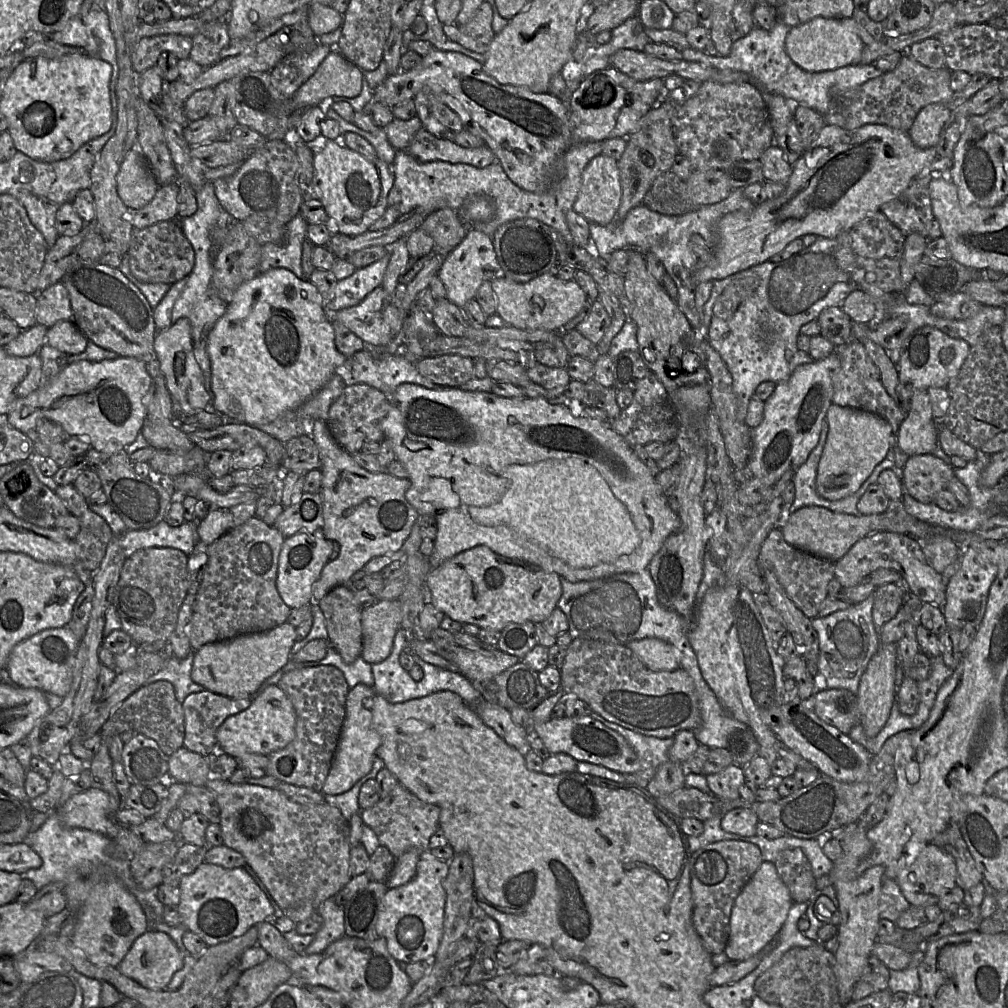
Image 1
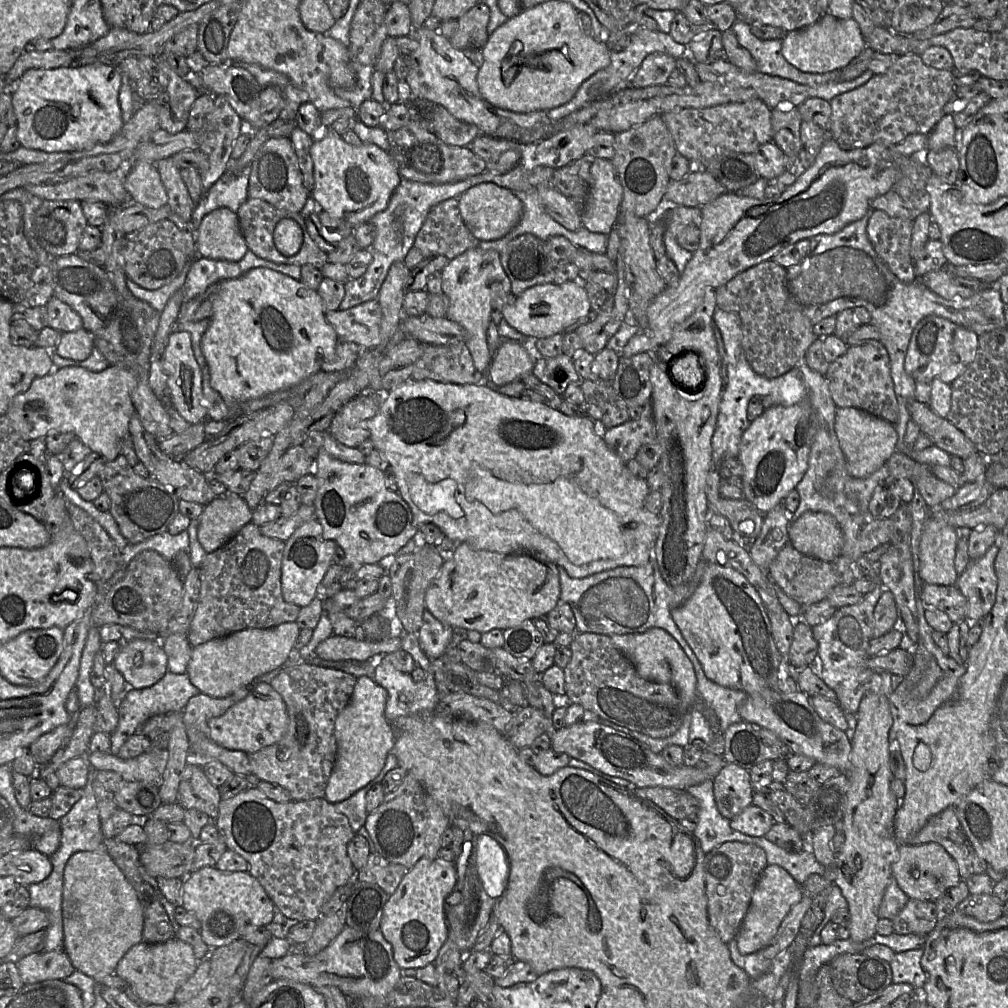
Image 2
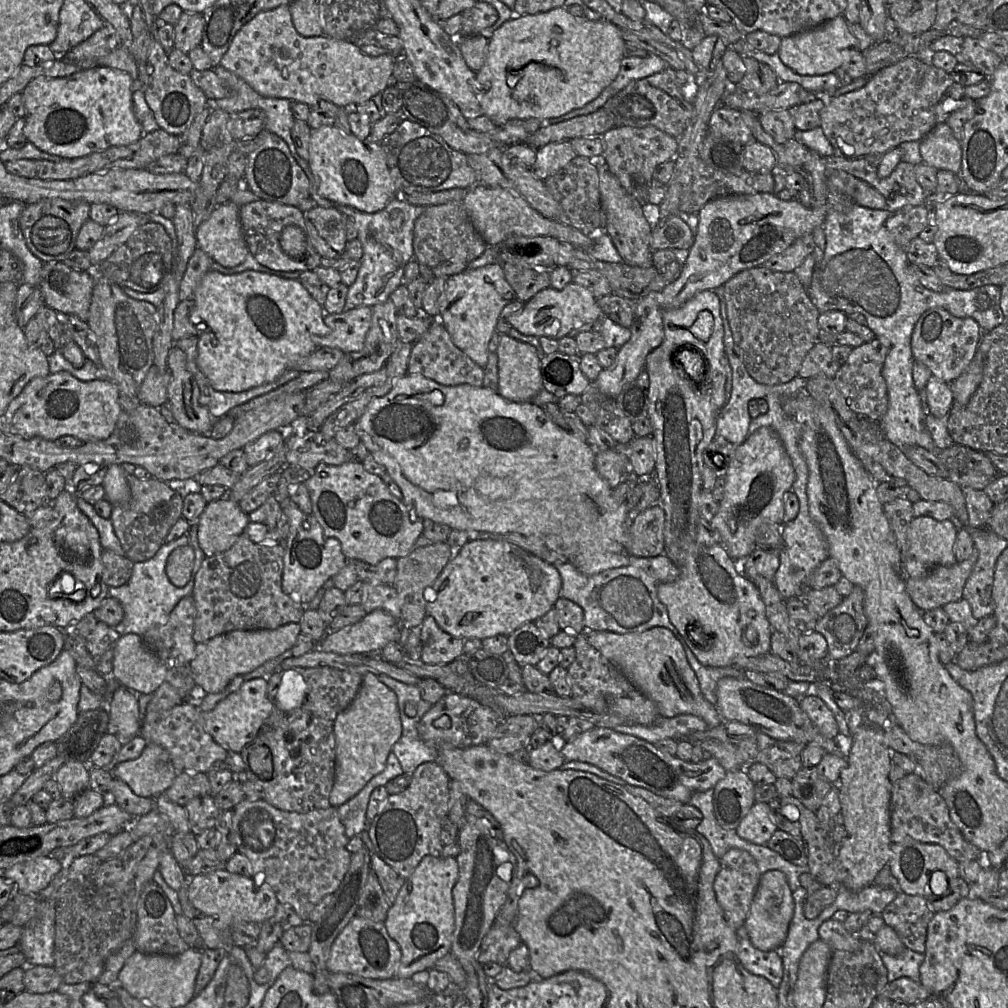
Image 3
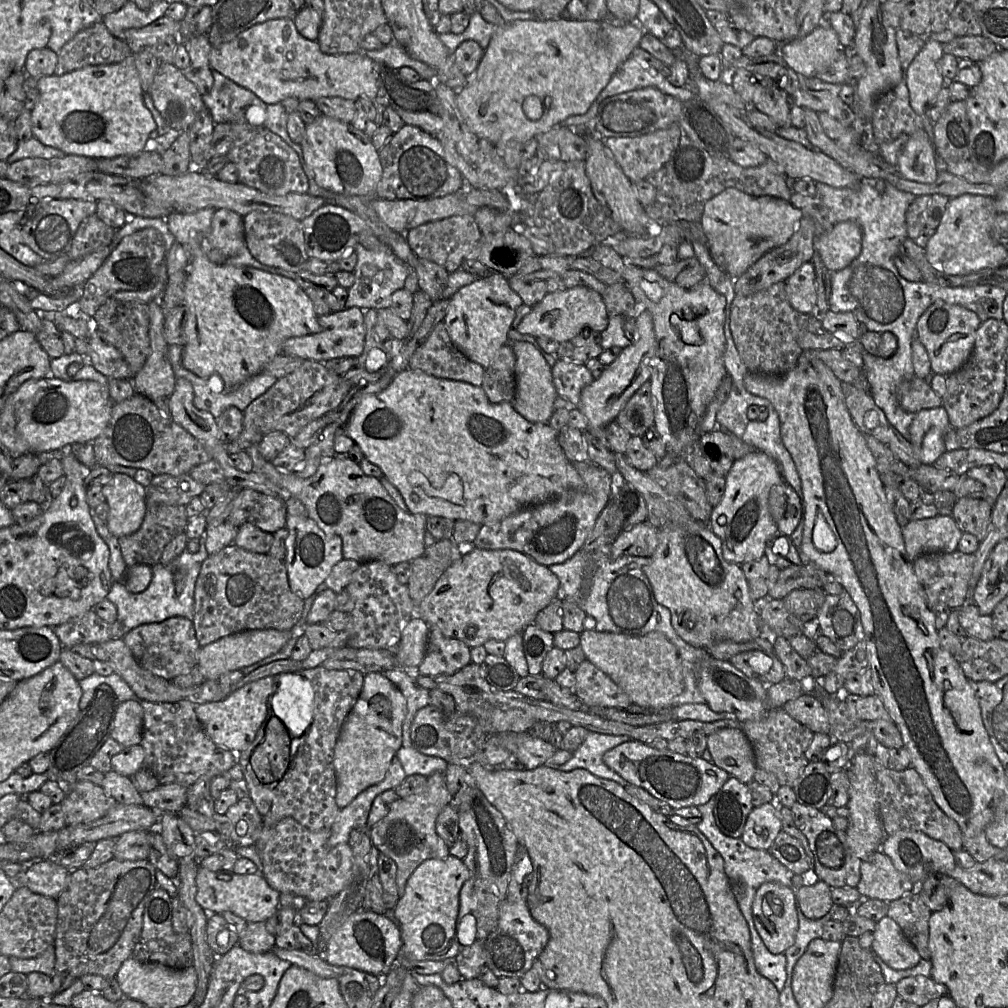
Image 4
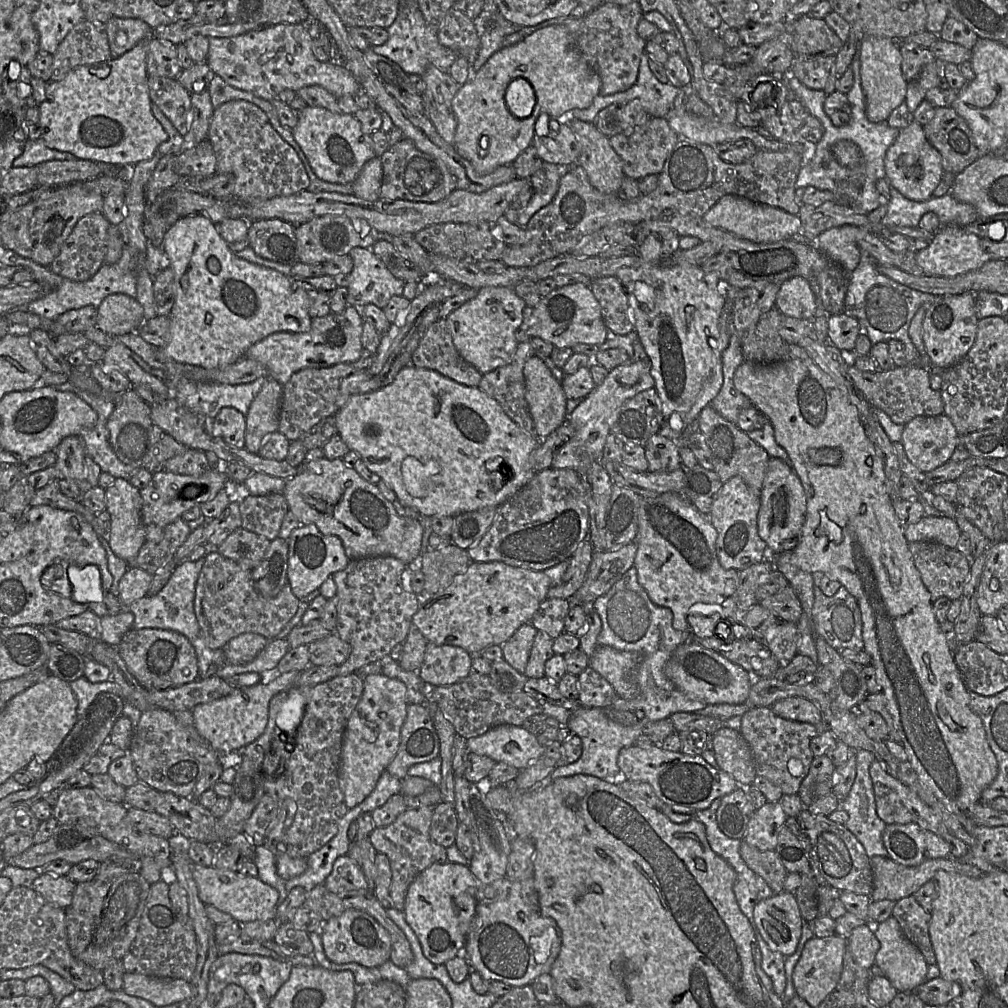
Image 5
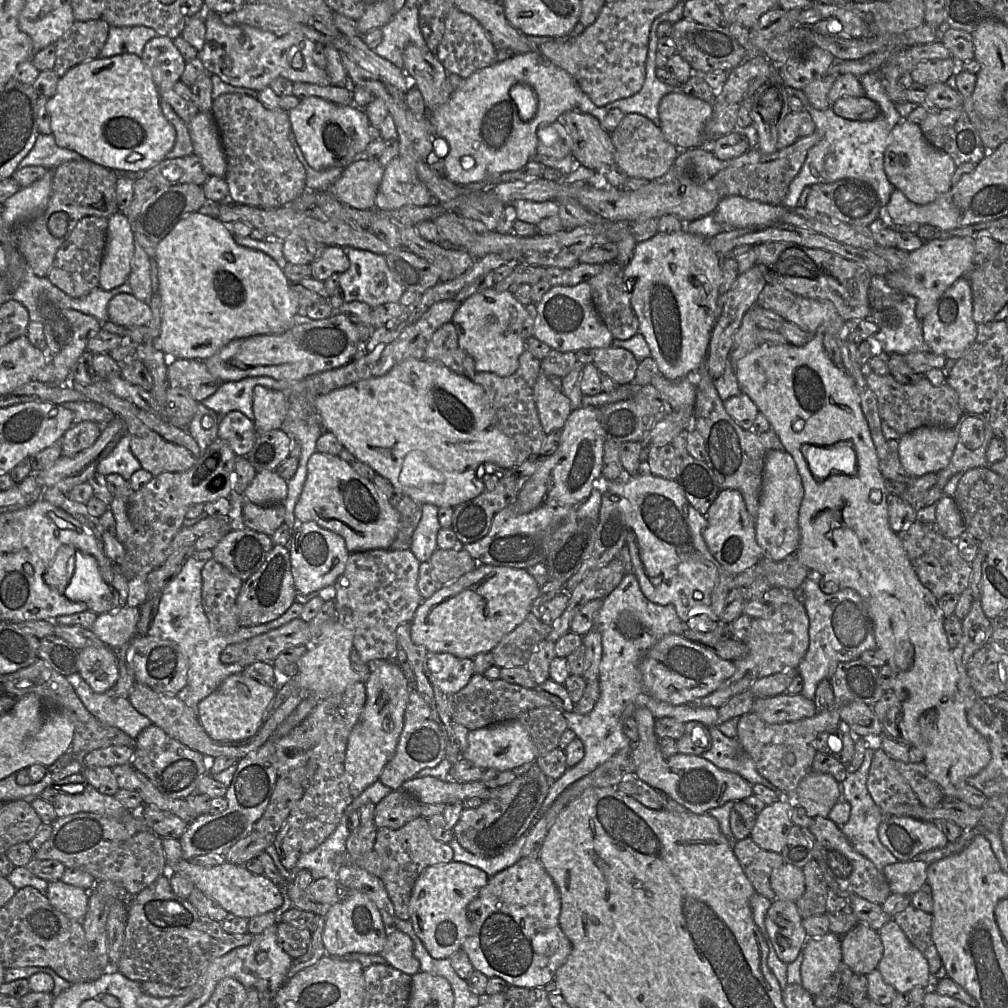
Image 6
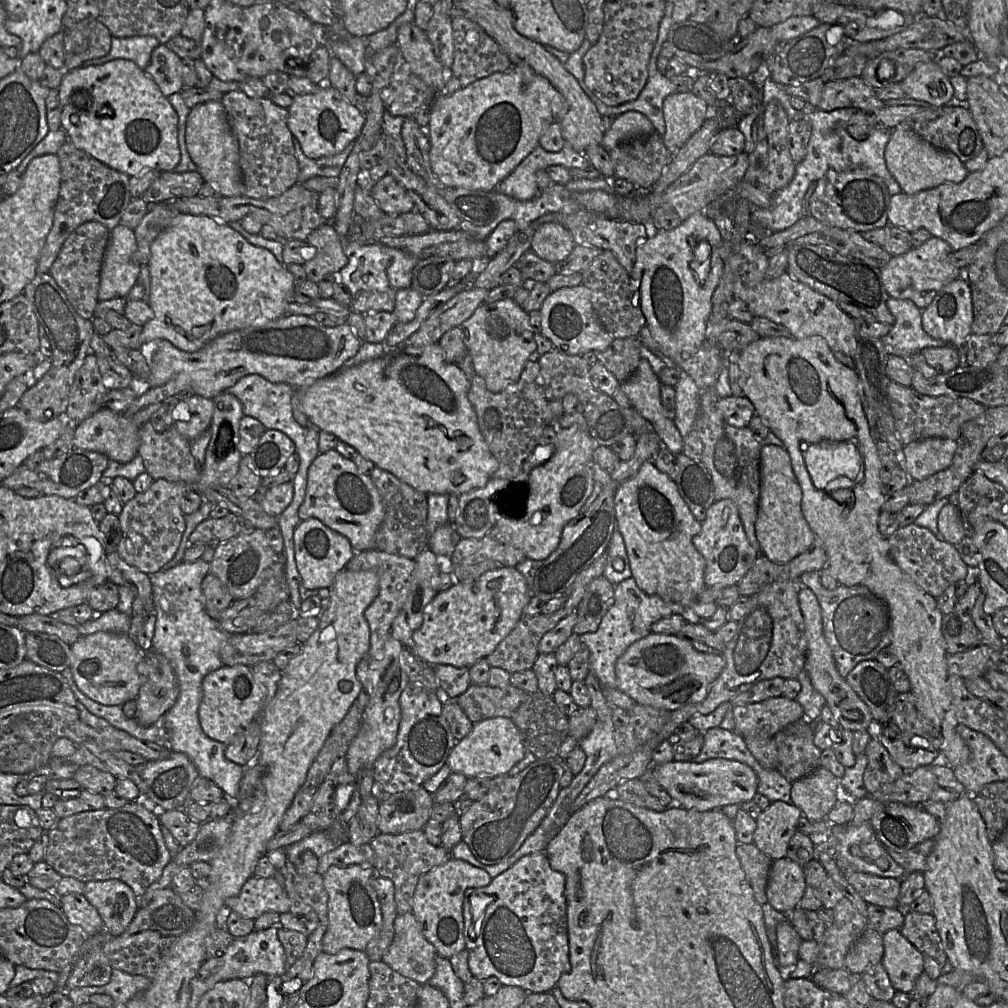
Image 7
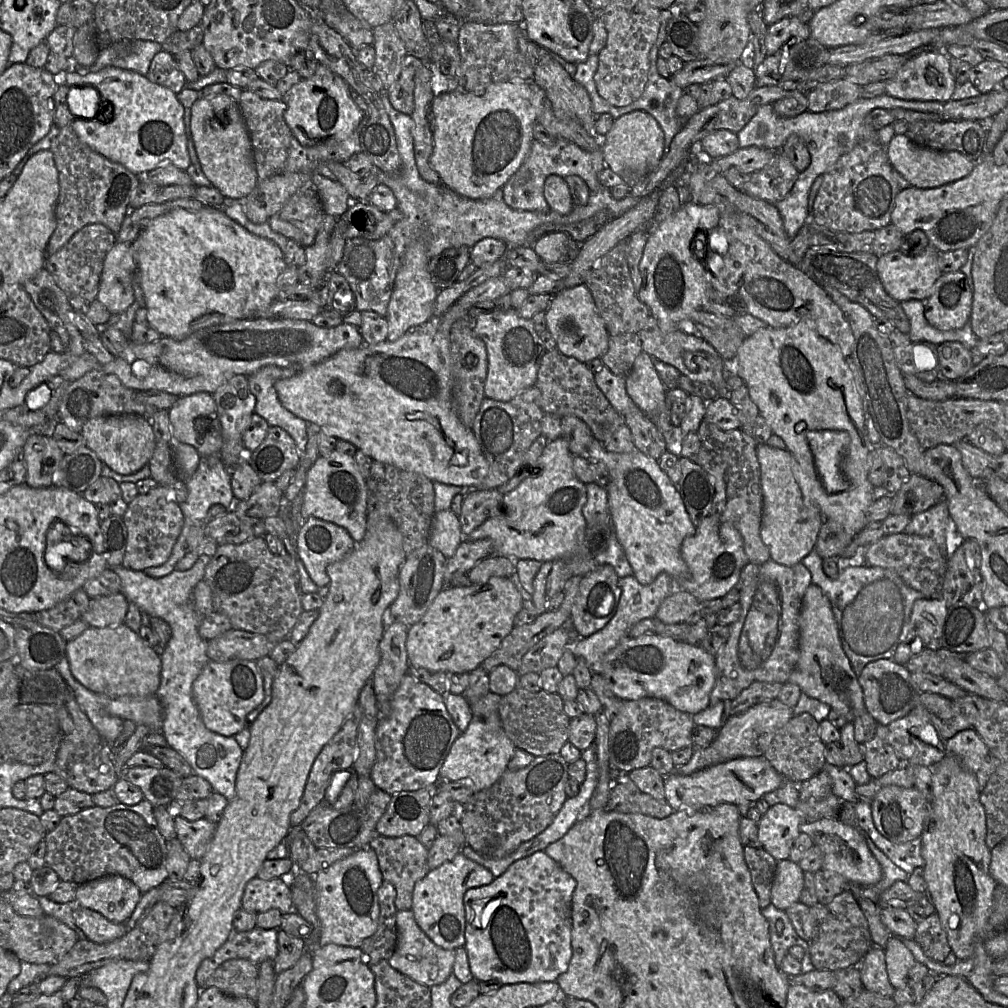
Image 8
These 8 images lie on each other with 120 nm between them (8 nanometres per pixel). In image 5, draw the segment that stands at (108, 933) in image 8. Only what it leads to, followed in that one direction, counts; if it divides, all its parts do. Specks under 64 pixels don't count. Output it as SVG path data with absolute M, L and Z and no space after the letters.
M43 872L34 880L32 888L51 905L65 909L73 900L76 883L66 875Z

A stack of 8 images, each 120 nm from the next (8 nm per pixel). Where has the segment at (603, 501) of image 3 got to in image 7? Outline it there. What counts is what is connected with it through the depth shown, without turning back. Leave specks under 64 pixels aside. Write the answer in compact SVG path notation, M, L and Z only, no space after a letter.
M438 343L388 349L389 353L380 358L320 378L305 387L300 393L300 403L309 421L418 491L460 496L484 487L499 468L499 462L489 450L468 398L471 380L457 364L446 362Z

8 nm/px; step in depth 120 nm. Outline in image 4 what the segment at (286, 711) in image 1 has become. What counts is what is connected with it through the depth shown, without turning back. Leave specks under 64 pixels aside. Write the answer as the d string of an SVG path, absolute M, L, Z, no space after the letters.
M267 676L233 691L226 698L195 706L195 713L208 737L218 746L239 753L249 746L269 713L269 699L275 690L276 676Z

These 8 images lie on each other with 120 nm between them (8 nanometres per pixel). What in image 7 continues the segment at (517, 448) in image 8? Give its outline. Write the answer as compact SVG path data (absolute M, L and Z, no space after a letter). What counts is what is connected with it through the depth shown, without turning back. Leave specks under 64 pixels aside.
M538 357L530 359L519 378L508 385L503 391L494 393L488 390L485 380L478 374L471 379L471 388L468 398L476 412L479 429L493 456L499 462L499 468L491 477L512 480L523 471L525 460L534 452L544 430L552 423L552 413L549 402L544 395L544 379L541 374Z

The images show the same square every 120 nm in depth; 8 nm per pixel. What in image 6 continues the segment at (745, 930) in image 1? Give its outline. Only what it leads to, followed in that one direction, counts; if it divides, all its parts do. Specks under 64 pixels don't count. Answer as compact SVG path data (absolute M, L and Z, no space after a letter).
M773 900L764 922L778 958L785 964L793 962L808 939L796 903Z

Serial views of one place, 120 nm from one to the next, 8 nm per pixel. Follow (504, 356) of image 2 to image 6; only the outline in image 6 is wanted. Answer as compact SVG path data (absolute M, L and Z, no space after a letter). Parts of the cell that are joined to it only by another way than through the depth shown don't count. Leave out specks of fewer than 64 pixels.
M543 372L539 374L535 382L534 397L544 432L548 435L554 430L562 430L574 409L571 406L569 398L562 392L562 390L556 388L549 377L547 377Z

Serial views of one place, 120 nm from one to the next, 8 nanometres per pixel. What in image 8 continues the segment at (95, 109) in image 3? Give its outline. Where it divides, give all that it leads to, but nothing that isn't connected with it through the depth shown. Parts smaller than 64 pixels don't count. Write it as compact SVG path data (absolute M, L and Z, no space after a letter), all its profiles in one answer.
M72 62L72 68L58 77L60 83L69 87L92 87L98 91L103 101L102 118L74 118L71 122L73 130L83 143L107 159L122 164L137 176L144 176L162 164L173 164L183 171L187 170L190 165L190 157L185 134L184 107L177 99L176 93L131 70L110 66L98 72L79 74L76 70L72 71L73 69Z

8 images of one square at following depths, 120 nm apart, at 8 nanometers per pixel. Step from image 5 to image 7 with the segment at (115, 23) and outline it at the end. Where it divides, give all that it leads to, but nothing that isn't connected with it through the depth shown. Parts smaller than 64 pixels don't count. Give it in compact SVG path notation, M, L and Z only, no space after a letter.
M112 36L111 49L103 57L85 61L81 67L101 65L114 59L131 60L142 70L147 67L152 51L160 44L153 36L118 38Z

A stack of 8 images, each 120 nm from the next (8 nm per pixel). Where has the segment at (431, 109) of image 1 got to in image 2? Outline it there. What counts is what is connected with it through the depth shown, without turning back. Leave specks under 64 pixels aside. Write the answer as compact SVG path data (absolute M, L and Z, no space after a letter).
M437 106L434 111L433 134L447 145L469 146L469 144L480 135L479 128L470 123L465 123L445 108Z

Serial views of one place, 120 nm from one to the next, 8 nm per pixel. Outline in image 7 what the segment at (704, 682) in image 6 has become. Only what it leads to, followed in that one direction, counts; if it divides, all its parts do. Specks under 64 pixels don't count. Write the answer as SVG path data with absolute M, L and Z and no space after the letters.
M650 633L632 643L618 658L615 673L618 689L636 703L674 711L702 702L725 665L722 654L700 652L679 635Z

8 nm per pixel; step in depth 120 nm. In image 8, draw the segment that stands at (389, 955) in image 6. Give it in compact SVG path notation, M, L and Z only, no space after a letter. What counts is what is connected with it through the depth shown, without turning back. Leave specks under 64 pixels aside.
M399 910L396 913L397 945L388 964L415 982L427 987L441 984L453 973L455 950L447 950L436 945L419 927L413 911Z

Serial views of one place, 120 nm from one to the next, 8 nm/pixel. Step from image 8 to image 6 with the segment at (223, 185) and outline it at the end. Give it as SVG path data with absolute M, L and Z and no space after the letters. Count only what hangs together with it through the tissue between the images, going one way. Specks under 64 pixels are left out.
M198 112L188 124L194 154L210 176L225 178L227 161L212 112Z

